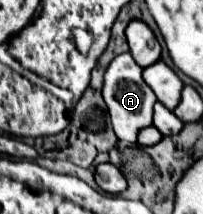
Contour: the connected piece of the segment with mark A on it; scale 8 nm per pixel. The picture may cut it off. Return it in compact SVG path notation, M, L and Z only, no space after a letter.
M122 53L122 55L114 57L114 61L108 65L108 69L104 73L102 97L108 105L108 113L110 113L110 121L112 121L112 129L116 133L116 137L122 143L134 145L138 131L152 125L152 107L156 103L156 95L144 83L142 67L136 65L136 61L130 57L130 53Z

